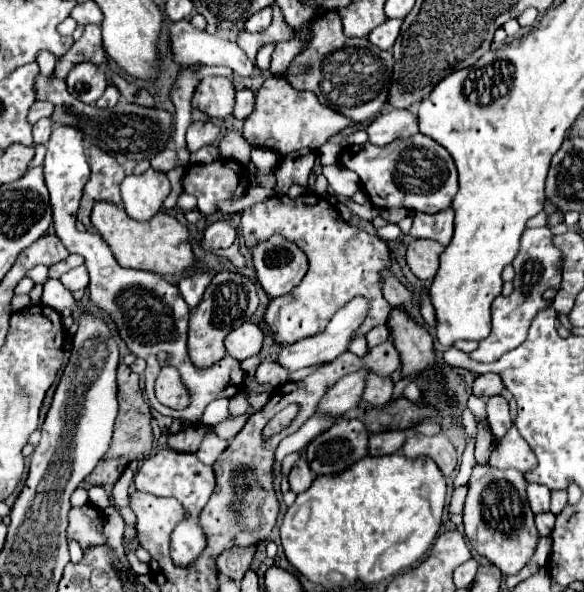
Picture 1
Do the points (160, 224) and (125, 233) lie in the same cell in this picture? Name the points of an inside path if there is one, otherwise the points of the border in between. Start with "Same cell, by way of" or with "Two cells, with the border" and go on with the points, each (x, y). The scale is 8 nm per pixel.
Same cell, by way of (127, 236)

